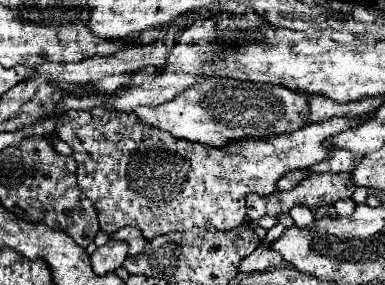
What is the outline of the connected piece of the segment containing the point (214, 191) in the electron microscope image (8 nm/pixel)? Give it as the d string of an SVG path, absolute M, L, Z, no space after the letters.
M94 107L94 109L86 111L86 113L66 113L66 117L56 123L56 135L74 149L76 179L78 179L78 185L84 191L84 195L96 207L100 229L110 235L110 233L126 227L126 225L132 225L132 227L138 227L142 231L142 237L146 241L152 241L158 235L174 233L174 231L184 231L184 229L192 229L192 227L202 227L202 229L214 227L218 231L228 231L228 229L244 225L248 221L246 213L244 213L246 211L246 201L244 201L246 195L250 195L250 193L270 195L276 189L276 181L282 179L286 173L296 171L296 169L306 169L306 167L310 167L314 163L330 159L334 155L334 147L324 147L324 139L330 139L332 135L338 135L340 131L344 131L348 127L356 127L360 123L362 123L362 119L356 119L356 117L332 117L328 121L320 121L320 123L312 123L308 127L302 127L302 129L290 133L290 135L272 135L268 139L244 139L242 143L230 143L230 145L224 145L224 147L208 147L208 145L202 145L202 143L192 143L192 141L186 141L186 139L176 139L168 131L162 131L162 129L156 129L156 127L148 127L144 121L140 121L140 117L136 113L124 115L120 111L110 111L110 109L104 109L104 107Z

